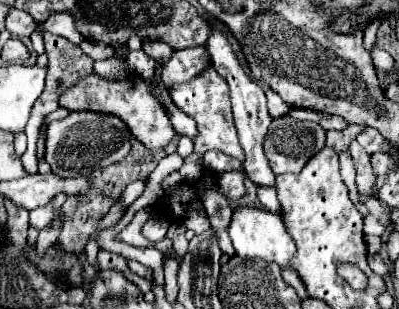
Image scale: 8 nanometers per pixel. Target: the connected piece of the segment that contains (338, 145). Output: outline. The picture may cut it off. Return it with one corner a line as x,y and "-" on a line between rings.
350,124
342,131
328,130
326,131
326,144
332,146
332,149
337,153
340,151
348,151
353,139
352,135
358,135
364,127
364,125
360,124

